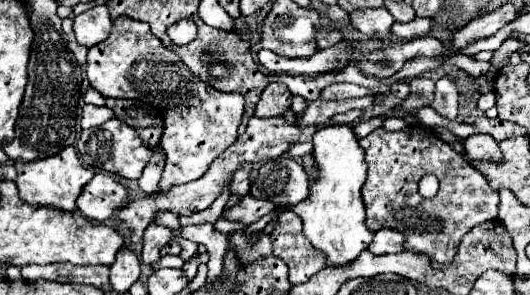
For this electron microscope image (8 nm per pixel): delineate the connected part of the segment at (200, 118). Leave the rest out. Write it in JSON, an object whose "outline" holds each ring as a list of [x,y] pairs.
{"outline":[[[119,16],[111,34],[101,44],[89,48],[87,78],[95,90],[111,98],[145,98],[147,104],[163,110],[161,146],[167,154],[161,190],[201,178],[211,162],[237,140],[237,128],[243,116],[243,98],[231,98],[195,76],[177,54],[167,50],[153,36],[149,24]]]}

